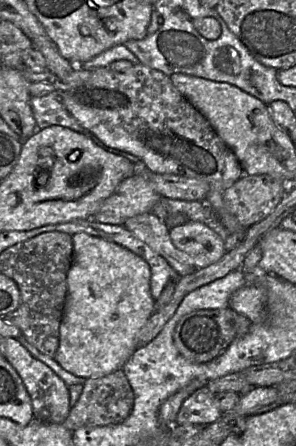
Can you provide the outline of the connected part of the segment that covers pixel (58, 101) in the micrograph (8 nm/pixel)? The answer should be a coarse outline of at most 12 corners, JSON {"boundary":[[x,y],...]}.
{"boundary":[[61,93],[31,97],[39,129],[58,125],[93,135],[68,112]]}

